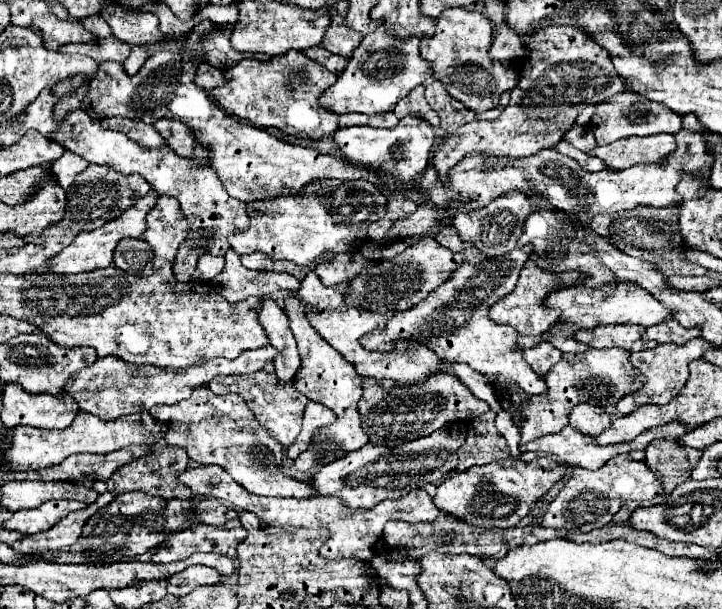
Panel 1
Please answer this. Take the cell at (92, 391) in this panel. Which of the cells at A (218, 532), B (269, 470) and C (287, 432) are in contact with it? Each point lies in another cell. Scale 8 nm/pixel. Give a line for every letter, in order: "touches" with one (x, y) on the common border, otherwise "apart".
A: apart
B: touches (179, 401)
C: touches (239, 374)

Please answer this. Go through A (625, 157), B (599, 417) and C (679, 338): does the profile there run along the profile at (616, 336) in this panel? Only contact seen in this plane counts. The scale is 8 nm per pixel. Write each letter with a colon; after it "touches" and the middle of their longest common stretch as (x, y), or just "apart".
A: apart
B: apart
C: touches (647, 340)

